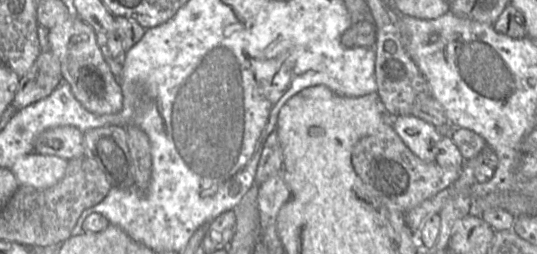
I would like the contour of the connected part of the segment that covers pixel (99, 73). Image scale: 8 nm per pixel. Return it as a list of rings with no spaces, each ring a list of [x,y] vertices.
[[[78,16],[69,17],[64,22],[48,30],[49,50],[58,58],[61,66],[62,78],[67,81],[75,98],[88,111],[97,115],[118,113],[123,105],[123,95],[119,80],[110,70],[97,44],[96,33],[93,28]]]

